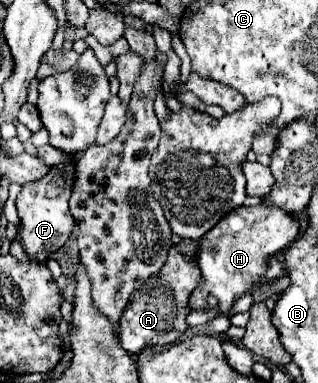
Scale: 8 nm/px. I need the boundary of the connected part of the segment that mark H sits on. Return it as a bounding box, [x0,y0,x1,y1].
[191,204,301,316]

